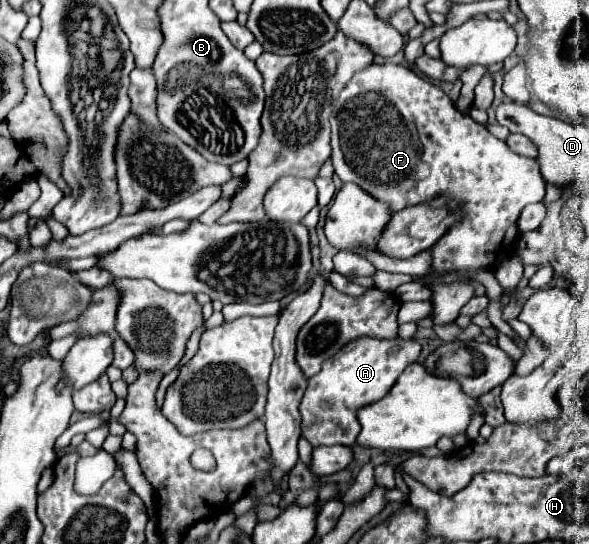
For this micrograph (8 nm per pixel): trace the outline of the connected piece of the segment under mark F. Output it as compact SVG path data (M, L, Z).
M370 64L356 72L332 102L330 124L330 160L338 178L342 182L358 184L382 202L390 202L392 212L420 204L440 194L448 194L462 202L460 208L466 212L466 216L444 234L444 240L434 244L434 272L496 268L514 252L516 240L520 236L516 230L516 218L520 216L520 210L544 198L546 182L534 158L512 152L506 142L492 136L486 126L480 126L470 116L458 112L450 96L440 86L420 78L414 70L402 64Z

